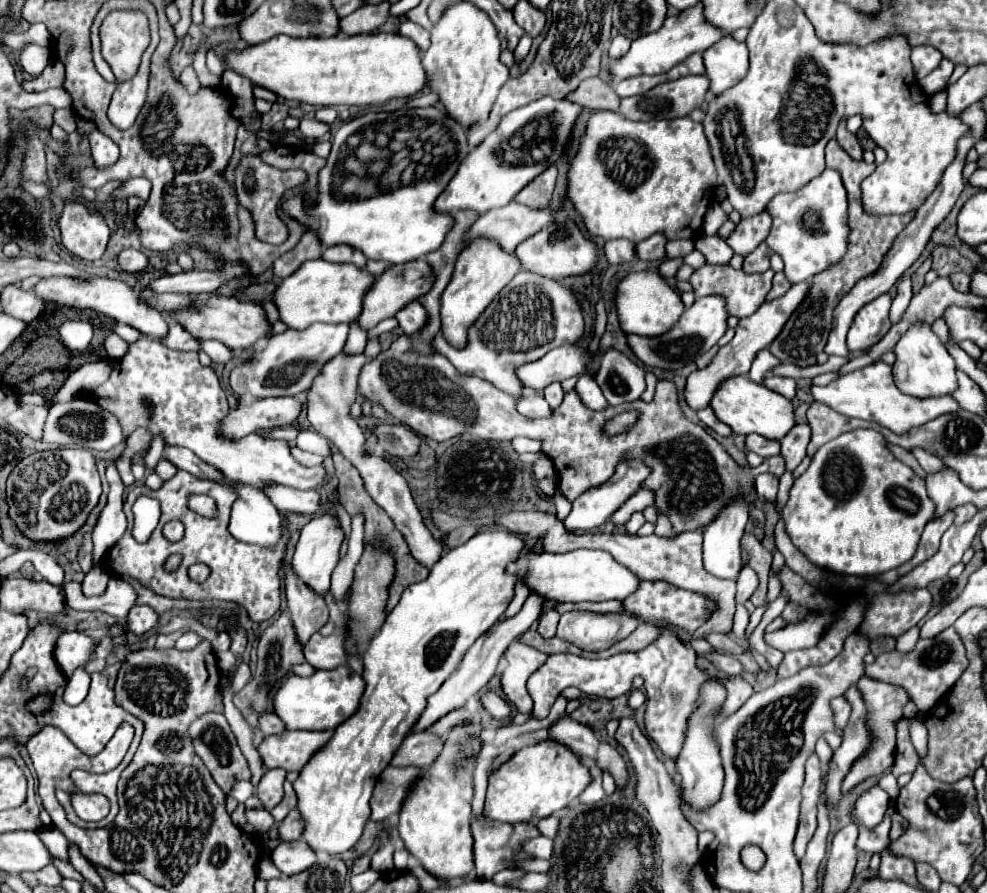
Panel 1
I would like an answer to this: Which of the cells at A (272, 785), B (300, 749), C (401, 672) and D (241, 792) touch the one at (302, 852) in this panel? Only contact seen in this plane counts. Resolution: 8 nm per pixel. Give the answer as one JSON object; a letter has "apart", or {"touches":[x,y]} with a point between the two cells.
{"A":"apart","B":"apart","C":{"touches":[309,846]},"D":"apart"}

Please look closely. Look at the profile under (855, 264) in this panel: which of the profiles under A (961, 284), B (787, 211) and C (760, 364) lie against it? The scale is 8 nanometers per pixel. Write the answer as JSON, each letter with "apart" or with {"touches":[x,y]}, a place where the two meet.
{"A":"apart","B":{"touches":[847,221]},"C":{"touches":[774,356]}}

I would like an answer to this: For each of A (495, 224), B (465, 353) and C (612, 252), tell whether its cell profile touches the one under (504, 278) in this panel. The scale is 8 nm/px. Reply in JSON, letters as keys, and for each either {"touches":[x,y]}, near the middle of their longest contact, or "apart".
{"A":{"touches":[494,239]},"B":{"touches":[477,316]},"C":"apart"}

